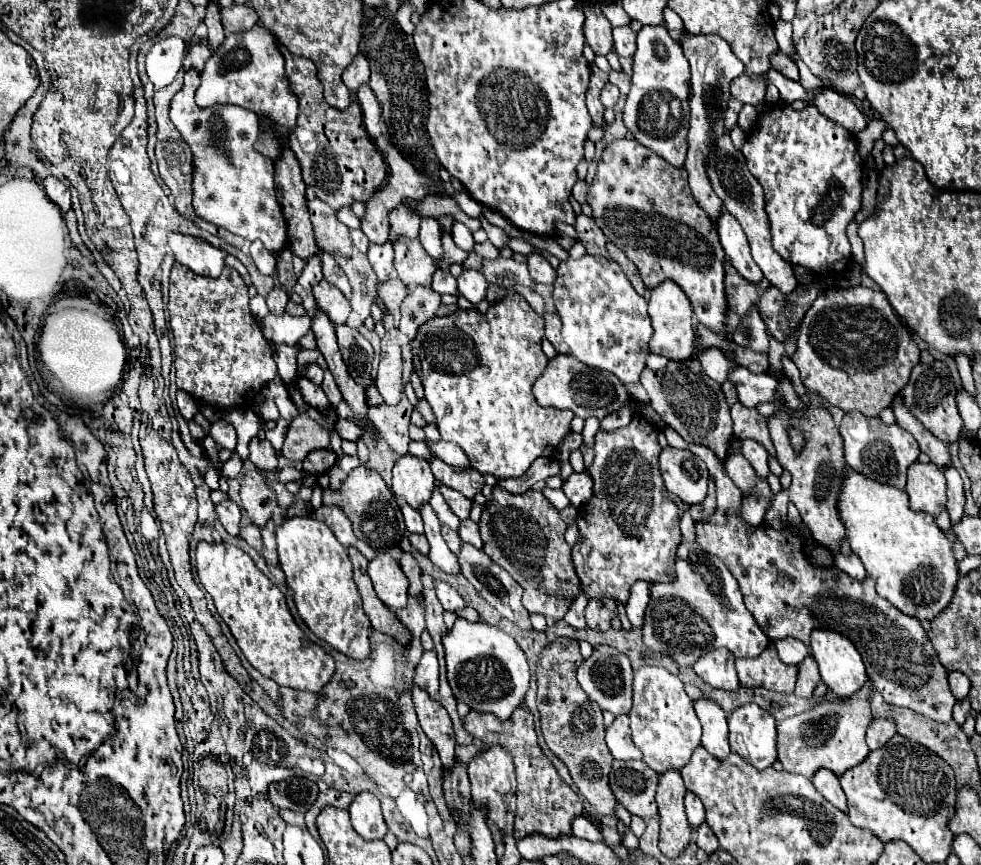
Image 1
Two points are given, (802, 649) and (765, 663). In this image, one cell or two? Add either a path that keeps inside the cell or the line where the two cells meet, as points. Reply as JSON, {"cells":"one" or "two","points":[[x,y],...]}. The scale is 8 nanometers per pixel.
{"cells":"two","points":[[774,642],[779,657],[781,658],[781,661],[784,661],[785,663],[791,665],[798,666]]}

